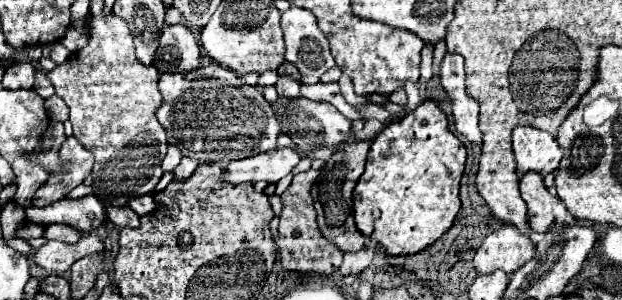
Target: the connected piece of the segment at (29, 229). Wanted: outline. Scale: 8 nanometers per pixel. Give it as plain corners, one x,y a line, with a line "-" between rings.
25,220
25,226
17,228
17,238
23,238
23,240
39,238
39,236
43,236
43,230
45,230
43,224
33,224
33,222

